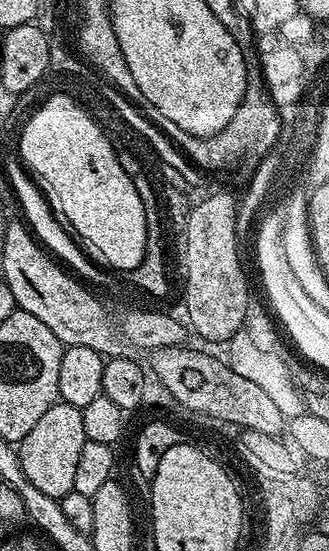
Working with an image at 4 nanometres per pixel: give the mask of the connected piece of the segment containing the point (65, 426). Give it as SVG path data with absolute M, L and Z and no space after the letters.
M58 402L42 414L41 420L34 425L34 430L26 434L26 438L18 445L22 470L42 494L50 494L50 498L61 500L70 494L74 486L74 474L78 467L78 458L82 454L82 446L88 441L86 426L82 426L81 409Z

